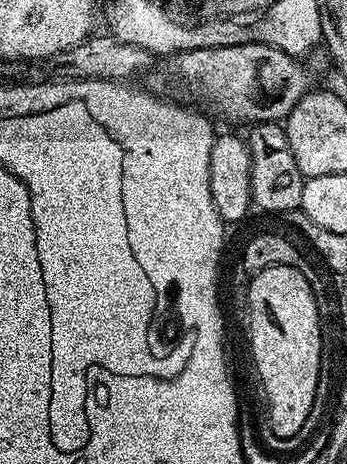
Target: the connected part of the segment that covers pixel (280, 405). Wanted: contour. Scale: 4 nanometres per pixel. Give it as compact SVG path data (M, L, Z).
M270 266L250 280L246 312L252 360L268 399L267 423L275 435L297 435L307 407L312 404L317 365L324 354L322 338L314 334L318 306L311 286L302 273L290 266Z

